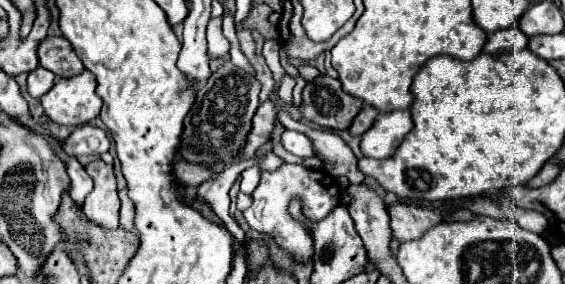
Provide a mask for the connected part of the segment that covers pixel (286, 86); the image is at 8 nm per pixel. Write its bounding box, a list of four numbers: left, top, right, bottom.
[279,75,295,105]

